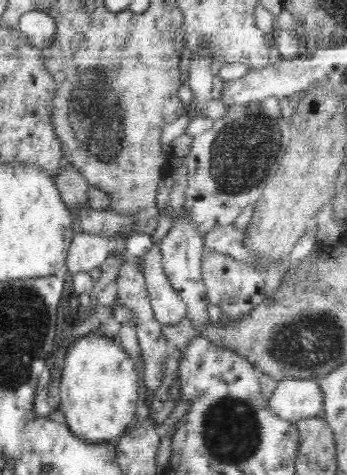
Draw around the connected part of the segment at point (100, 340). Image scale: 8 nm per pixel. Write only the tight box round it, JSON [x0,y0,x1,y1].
[59,334,139,443]

